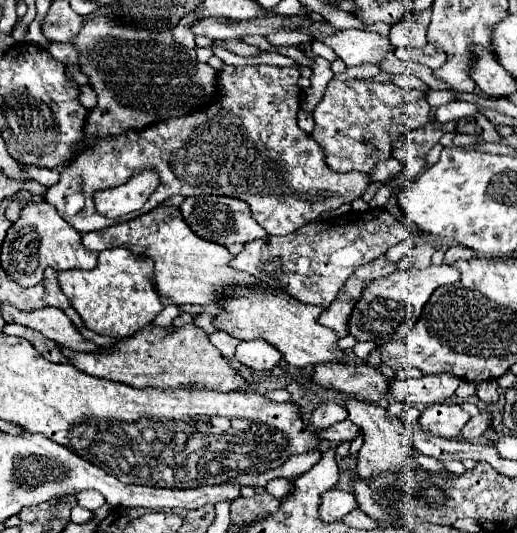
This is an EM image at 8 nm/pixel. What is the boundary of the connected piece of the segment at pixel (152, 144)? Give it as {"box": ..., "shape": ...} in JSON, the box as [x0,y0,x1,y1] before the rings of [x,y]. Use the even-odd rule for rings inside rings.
{"box":[45,66,373,236],"shape":[[[223,66],[223,68],[219,70],[219,74],[217,74],[217,96],[213,98],[211,104],[201,106],[201,108],[197,108],[197,110],[193,110],[193,112],[189,112],[189,114],[185,114],[185,116],[179,116],[179,118],[169,118],[169,120],[163,120],[163,122],[157,122],[157,124],[149,124],[149,126],[145,126],[145,128],[141,128],[141,130],[139,130],[139,128],[129,128],[129,130],[123,130],[123,132],[117,134],[117,136],[109,136],[109,138],[105,138],[105,140],[103,140],[103,138],[101,138],[101,140],[95,140],[93,146],[81,150],[81,152],[77,154],[77,158],[75,158],[69,166],[63,166],[63,170],[61,170],[61,180],[59,180],[55,186],[51,186],[51,188],[47,190],[47,196],[45,196],[45,198],[47,198],[47,202],[53,204],[53,206],[57,208],[57,212],[59,212],[77,232],[81,232],[81,234],[93,232],[93,230],[101,230],[101,228],[107,228],[107,226],[113,226],[113,224],[119,222],[119,220],[125,222],[125,220],[131,220],[131,218],[135,218],[135,216],[141,216],[141,214],[153,210],[155,206],[161,206],[163,200],[167,200],[167,198],[173,196],[173,194],[181,194],[181,196],[215,194],[215,196],[235,196],[235,198],[241,198],[241,200],[245,200],[245,202],[251,206],[253,218],[267,230],[267,234],[271,234],[271,236],[275,236],[275,234],[277,234],[277,236],[279,236],[279,234],[291,234],[291,232],[295,232],[297,228],[301,228],[303,224],[307,224],[307,222],[311,222],[311,220],[317,220],[323,212],[331,212],[331,210],[335,210],[335,208],[339,208],[339,206],[343,206],[343,204],[351,204],[353,200],[361,198],[363,192],[369,188],[369,184],[373,182],[373,180],[369,178],[369,174],[361,174],[361,172],[337,174],[337,172],[333,172],[333,170],[327,166],[327,162],[325,162],[323,148],[311,138],[311,134],[305,134],[305,132],[299,128],[299,124],[297,124],[297,110],[299,110],[299,106],[301,106],[301,94],[303,94],[303,90],[297,86],[297,80],[299,80],[299,78],[301,78],[299,66],[289,66],[289,68],[279,68],[279,66]],[[141,168],[157,168],[157,170],[159,170],[161,184],[159,184],[157,192],[153,192],[153,194],[149,196],[147,204],[145,204],[139,212],[127,214],[127,216],[123,216],[123,218],[119,218],[119,220],[109,220],[109,218],[101,216],[101,214],[95,210],[93,192],[95,192],[95,190],[109,188],[109,186],[119,186],[119,184],[123,184],[129,176],[133,176],[135,172],[139,172]]]}

